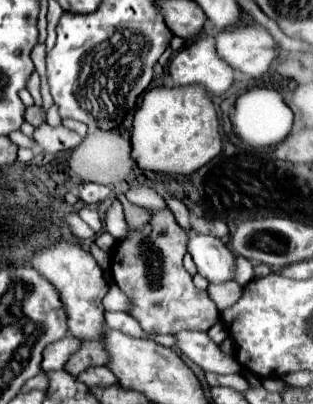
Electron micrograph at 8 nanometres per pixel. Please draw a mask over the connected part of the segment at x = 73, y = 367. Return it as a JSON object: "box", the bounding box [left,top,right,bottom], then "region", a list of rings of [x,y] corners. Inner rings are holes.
{"box":[64,339,108,375],"region":[[[82,339],[80,349],[66,361],[64,371],[68,371],[70,375],[80,375],[84,369],[88,367],[96,367],[96,365],[104,365],[104,361],[108,361],[108,355],[104,353],[104,345],[100,341],[88,341]]]}

